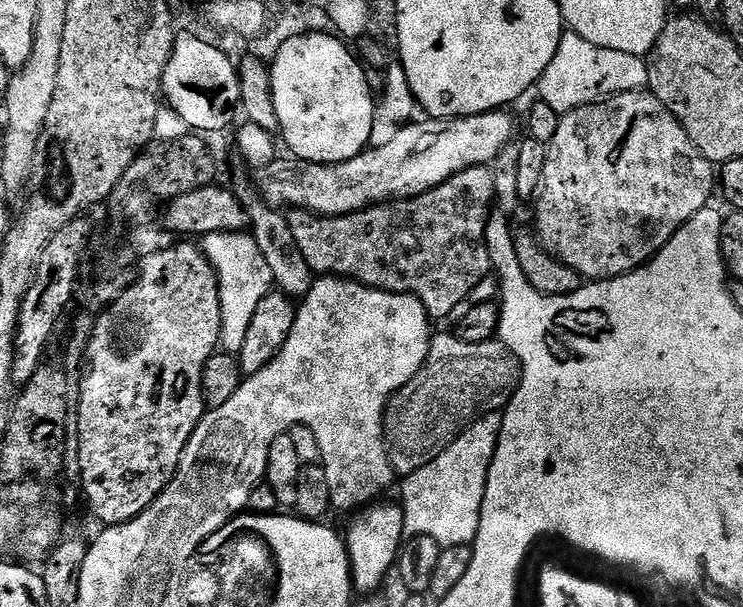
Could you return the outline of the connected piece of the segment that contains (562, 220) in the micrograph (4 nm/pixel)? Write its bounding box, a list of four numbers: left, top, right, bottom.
[534,90,718,282]

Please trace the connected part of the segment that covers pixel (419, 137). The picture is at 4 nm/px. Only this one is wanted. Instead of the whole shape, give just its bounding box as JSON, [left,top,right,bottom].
[255,110,516,216]

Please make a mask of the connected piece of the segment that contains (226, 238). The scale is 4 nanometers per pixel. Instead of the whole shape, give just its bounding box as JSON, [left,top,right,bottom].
[202,231,274,354]

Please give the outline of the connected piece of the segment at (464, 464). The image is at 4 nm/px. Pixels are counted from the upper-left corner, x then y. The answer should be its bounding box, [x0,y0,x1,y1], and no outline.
[398,412,502,549]

